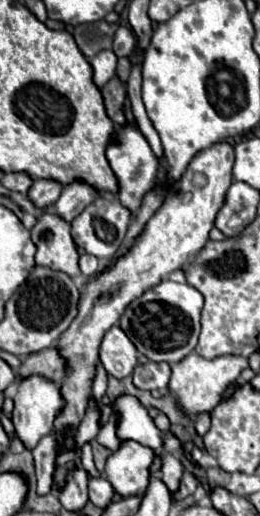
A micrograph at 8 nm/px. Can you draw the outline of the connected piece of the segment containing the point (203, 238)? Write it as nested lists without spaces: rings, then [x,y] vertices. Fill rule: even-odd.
[[[225,141],[211,145],[211,149],[203,149],[203,153],[197,153],[187,167],[187,173],[183,173],[183,181],[179,181],[179,193],[175,197],[169,197],[157,209],[157,213],[145,223],[143,231],[137,235],[127,253],[123,253],[113,265],[95,273],[81,291],[77,303],[77,317],[55,343],[55,349],[65,359],[69,373],[65,383],[61,383],[61,397],[65,405],[61,407],[53,423],[55,435],[61,445],[55,457],[53,489],[61,491],[67,485],[69,473],[81,467],[81,449],[75,445],[75,433],[91,399],[91,385],[99,363],[99,343],[105,331],[119,323],[119,317],[123,315],[125,307],[135,297],[155,287],[169,273],[185,267],[187,261],[195,253],[199,253],[199,249],[209,241],[209,231],[215,225],[215,215],[223,207],[225,193],[233,183],[233,161],[233,147]]]

